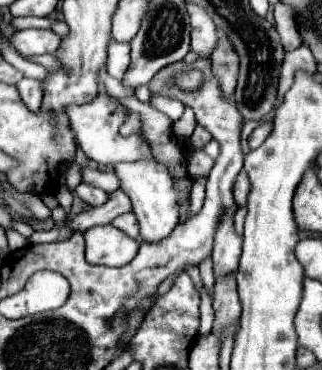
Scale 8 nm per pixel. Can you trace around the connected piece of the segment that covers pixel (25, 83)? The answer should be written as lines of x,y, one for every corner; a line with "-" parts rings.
23,78
19,84
19,94
25,102
25,106
33,112
33,114
39,114
41,112
41,98
43,98
43,90
41,90
41,82
37,80
31,80
31,78

